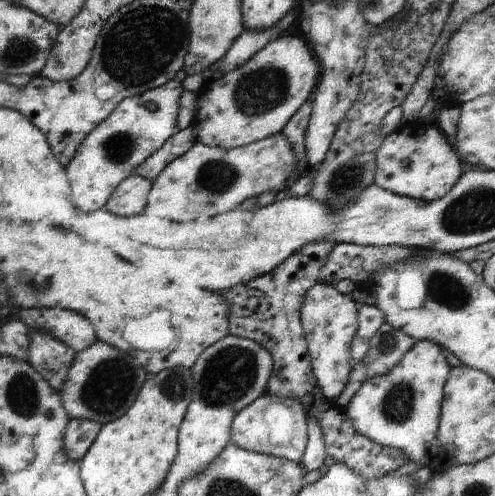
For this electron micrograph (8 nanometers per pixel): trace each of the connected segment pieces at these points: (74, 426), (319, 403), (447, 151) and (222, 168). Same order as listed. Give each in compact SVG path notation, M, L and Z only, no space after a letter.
M70 419L63 435L65 456L80 462L100 433L101 426L90 420Z
M327 241L309 243L269 274L222 290L219 294L228 306L229 335L254 340L273 357L274 369L267 391L278 397L290 397L301 402L307 418L312 417L318 422L326 453L332 456L336 463L343 463L364 479L379 478L403 466L406 463L405 456L393 447L381 446L359 434L344 409L327 406L328 402L324 402L323 394L314 382L311 357L301 326L299 311L303 299L307 291L320 281L321 267L334 245Z
M415 120L411 123L397 128L390 135L386 135L380 144L380 147L374 154L375 160L375 186L380 189L392 192L404 197L433 202L442 199L459 182L459 177L468 168L460 160L457 151L450 144L447 136L440 128L431 123Z
M282 133L229 150L196 142L188 153L170 162L153 181L143 214L160 220L184 222L186 212L190 214L190 202L194 204L194 210L214 217L269 191L280 192L283 196L287 191L284 183L290 178L298 178L296 164L294 152Z

